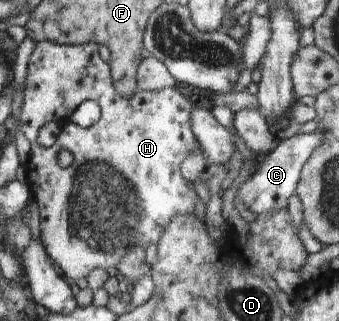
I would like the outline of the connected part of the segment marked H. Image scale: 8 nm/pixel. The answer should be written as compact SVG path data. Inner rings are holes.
M38 41L30 59L28 61L28 70L25 80L25 88L23 90L23 103L21 113L19 114L18 129L22 130L22 134L26 136L31 144L29 159L25 165L25 172L28 180L29 188L32 196L36 201L36 206L39 208L38 216L40 220L40 238L52 262L56 262L64 276L72 278L72 280L80 280L86 278L94 269L114 268L119 260L122 260L122 255L131 247L132 244L138 243L142 248L146 248L150 244L156 244L164 232L165 226L174 215L185 215L193 212L197 198L194 185L189 183L181 173L181 162L192 151L196 150L197 140L190 128L190 113L194 109L194 104L188 97L182 95L177 87L165 88L159 91L140 91L134 93L130 98L124 98L119 95L111 81L111 68L109 63L106 63L98 54L98 45L95 42L87 42L78 45L59 45L50 41ZM82 101L96 101L99 104L101 115L98 122L91 124L88 128L81 127L75 122L72 122L72 113L76 110ZM48 122L56 122L60 126L60 133L54 144L50 147L42 147L38 145L36 137L38 130ZM60 150L68 150L72 153L72 163L63 168L58 164L57 156Z

